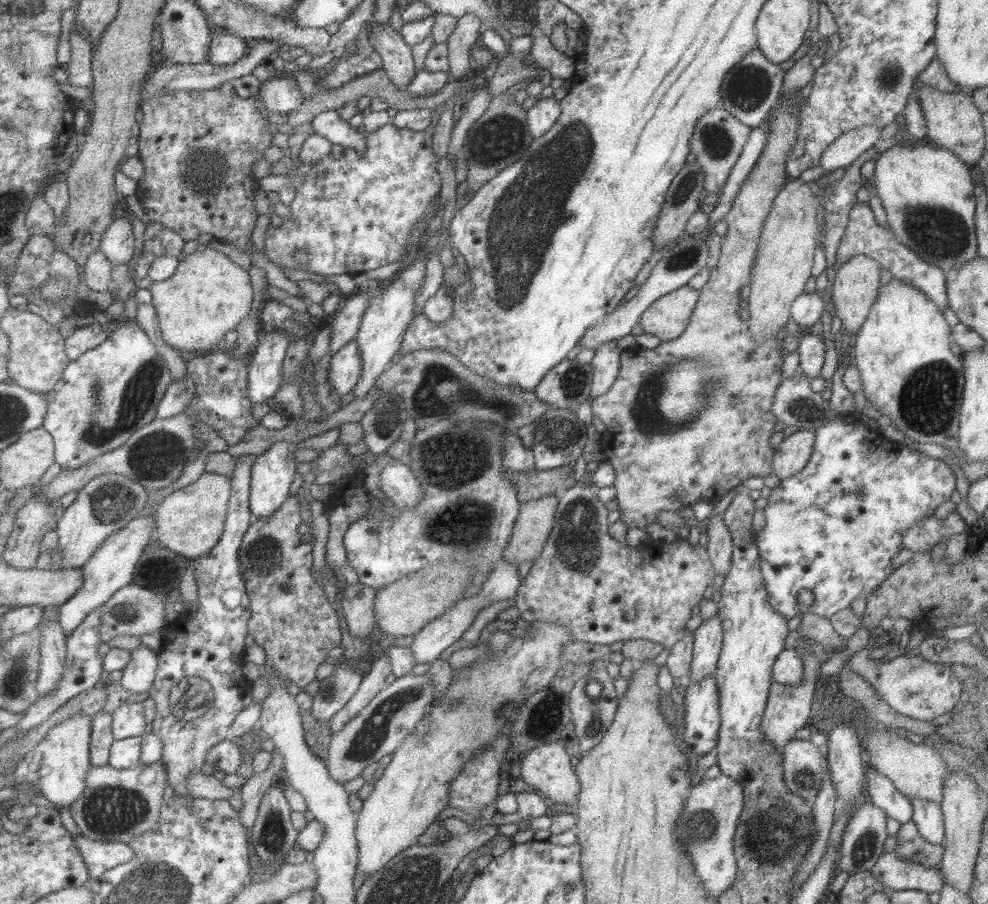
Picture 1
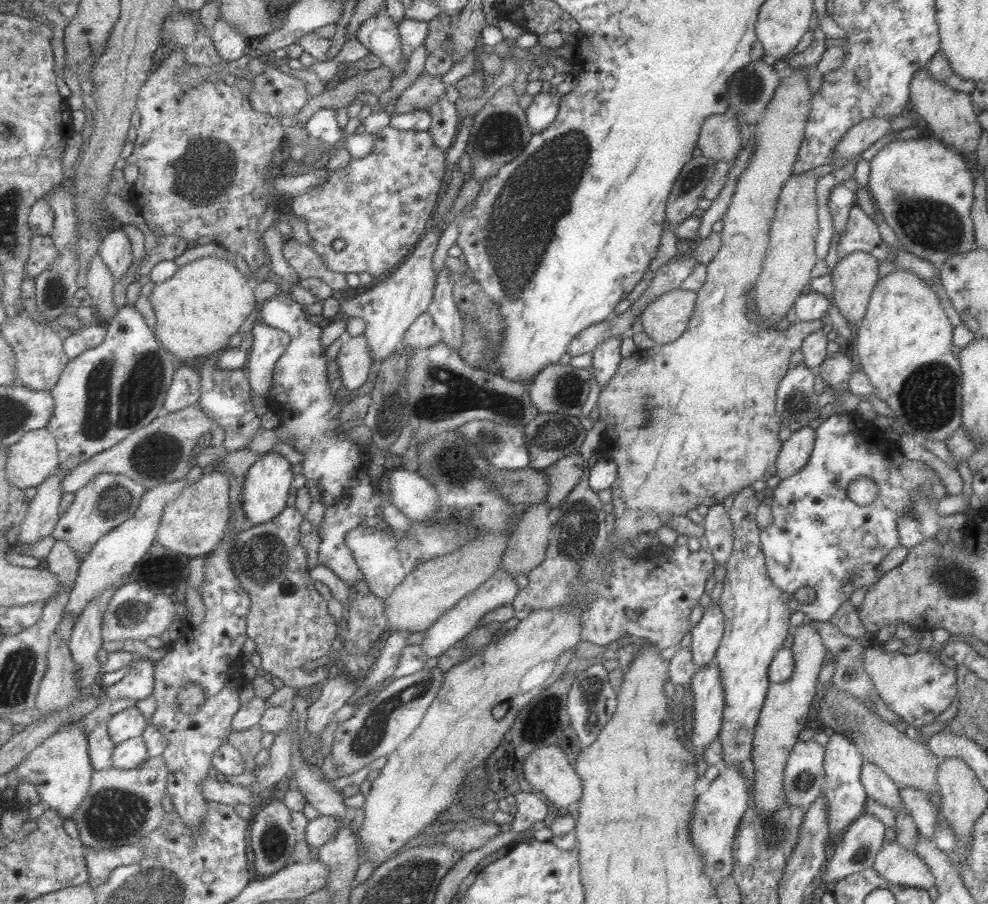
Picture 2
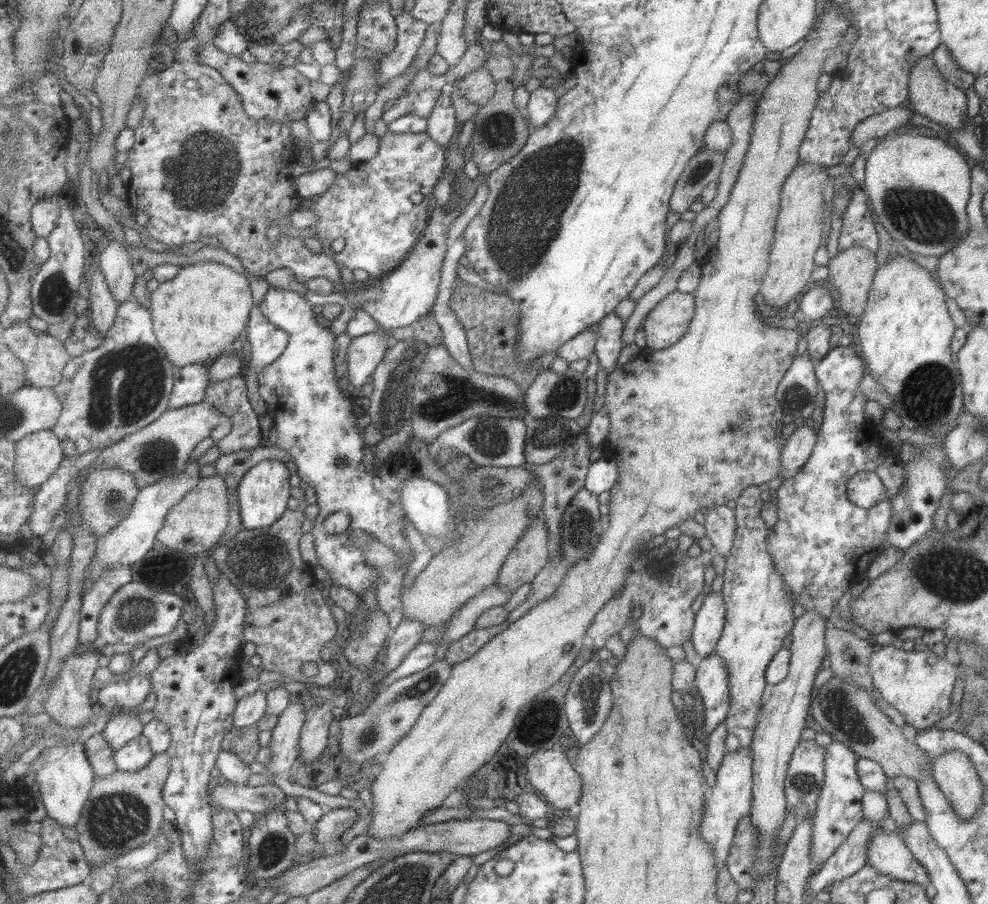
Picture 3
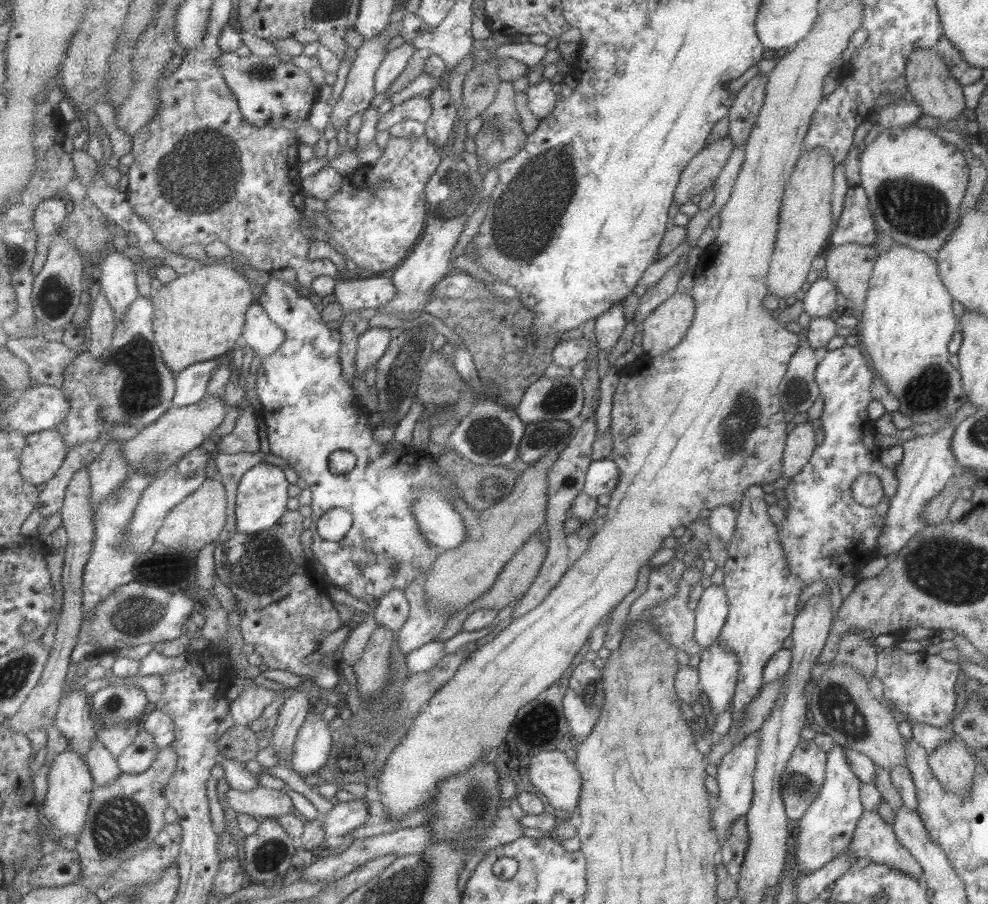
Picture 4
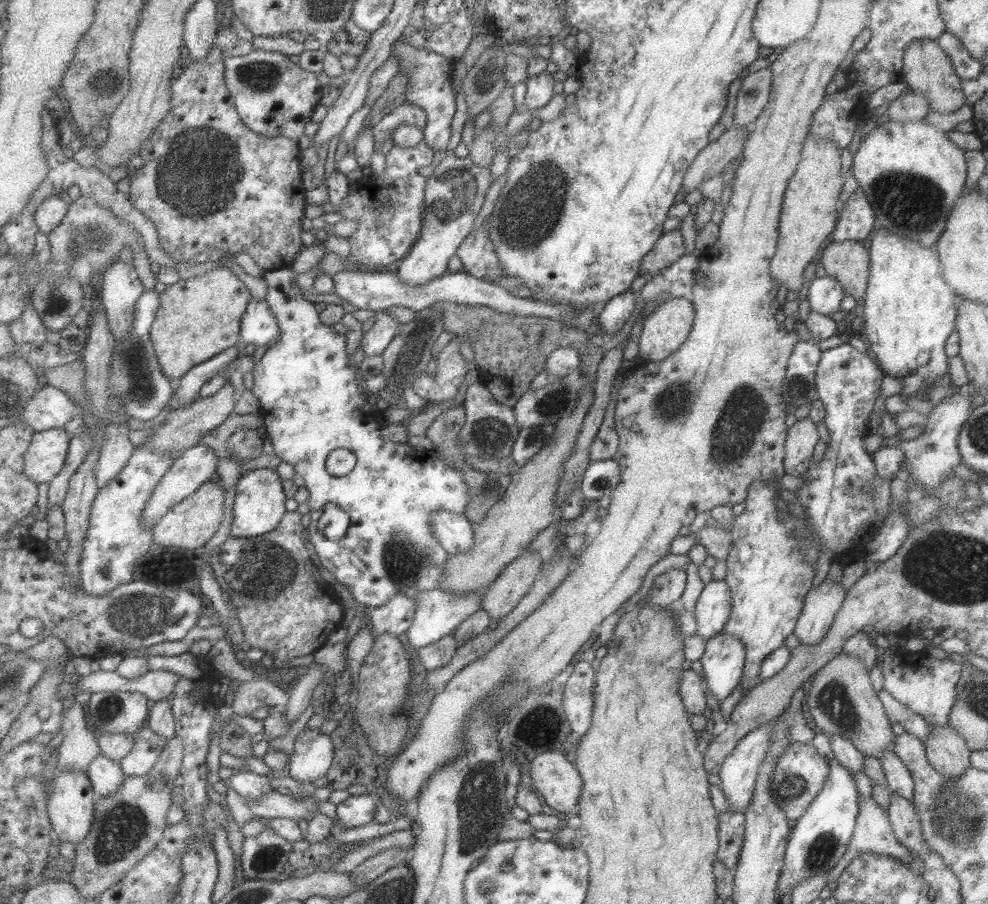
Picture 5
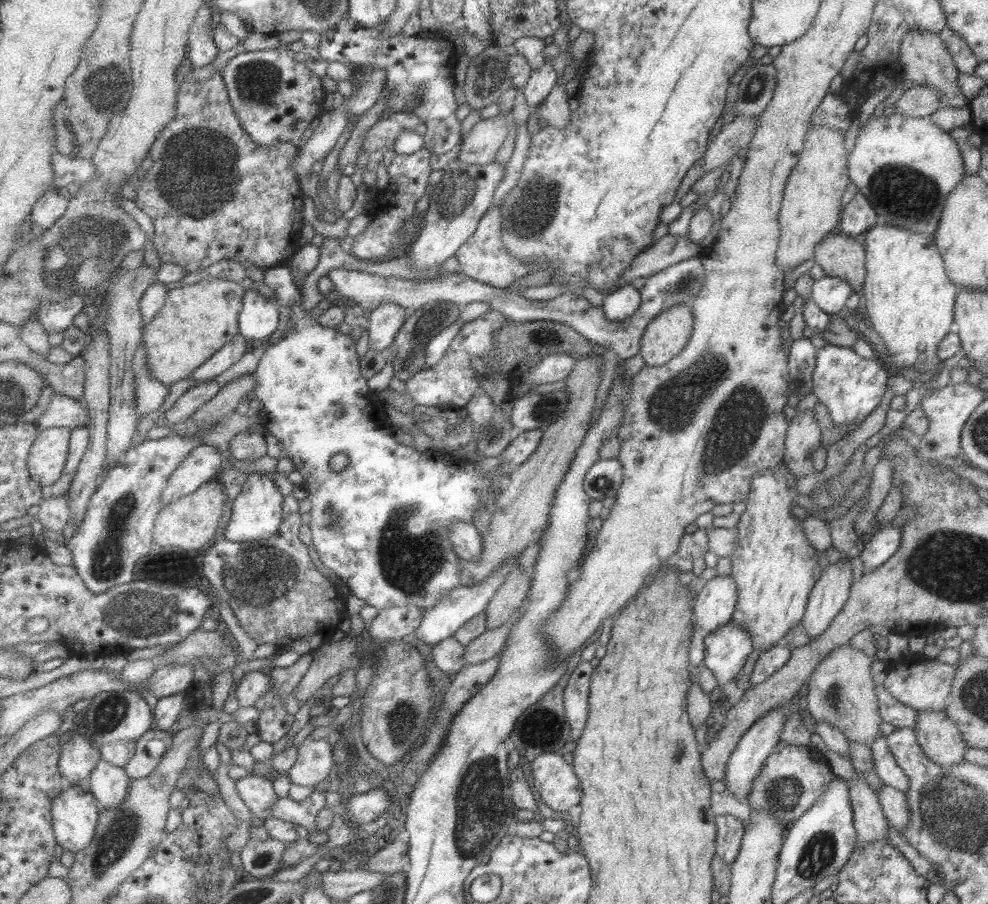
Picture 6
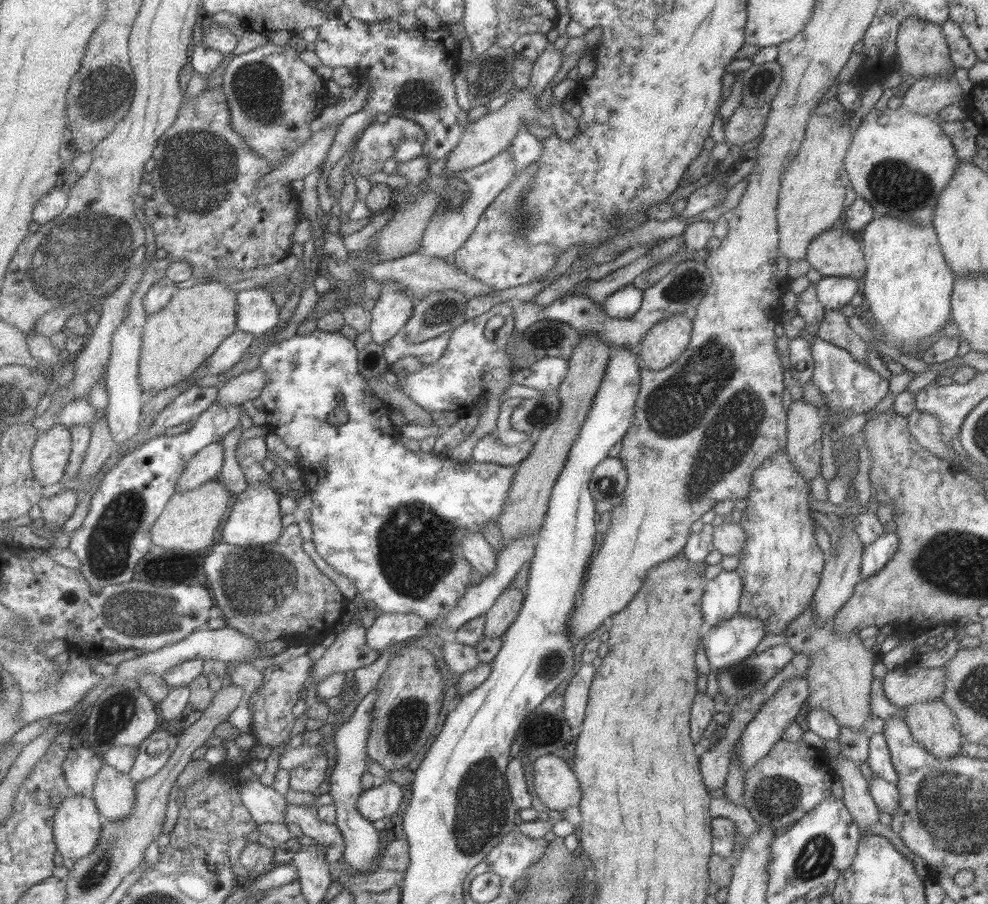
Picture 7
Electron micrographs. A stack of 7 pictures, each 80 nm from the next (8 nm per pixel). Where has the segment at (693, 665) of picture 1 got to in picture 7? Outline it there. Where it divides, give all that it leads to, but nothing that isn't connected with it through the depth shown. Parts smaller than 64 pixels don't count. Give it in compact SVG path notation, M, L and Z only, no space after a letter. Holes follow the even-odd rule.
M722 570L708 580L701 595L704 623L711 626L735 615L742 597L742 586L742 580L735 571Z

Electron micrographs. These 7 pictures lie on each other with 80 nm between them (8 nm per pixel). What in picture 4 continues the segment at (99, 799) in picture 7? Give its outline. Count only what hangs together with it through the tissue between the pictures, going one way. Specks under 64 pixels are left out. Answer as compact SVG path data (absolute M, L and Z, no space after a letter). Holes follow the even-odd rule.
M96 740L96 743L92 746L86 762L90 765L96 787L105 786L117 780L124 773L118 759L100 740Z

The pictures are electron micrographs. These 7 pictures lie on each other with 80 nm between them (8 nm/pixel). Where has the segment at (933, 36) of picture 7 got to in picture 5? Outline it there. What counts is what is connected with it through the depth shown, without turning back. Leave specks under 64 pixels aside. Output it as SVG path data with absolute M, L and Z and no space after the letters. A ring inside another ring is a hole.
M915 39L903 51L902 78L911 91L922 92L926 96L931 111L953 112L966 104L960 78L955 74L950 58L935 40Z

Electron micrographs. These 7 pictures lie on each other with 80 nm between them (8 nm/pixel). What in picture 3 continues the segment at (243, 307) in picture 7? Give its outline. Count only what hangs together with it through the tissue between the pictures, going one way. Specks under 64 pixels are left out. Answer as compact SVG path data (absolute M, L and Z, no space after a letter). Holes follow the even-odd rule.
M256 305L252 308L246 334L252 351L249 372L257 375L278 360L290 341L290 334L273 324L261 307Z

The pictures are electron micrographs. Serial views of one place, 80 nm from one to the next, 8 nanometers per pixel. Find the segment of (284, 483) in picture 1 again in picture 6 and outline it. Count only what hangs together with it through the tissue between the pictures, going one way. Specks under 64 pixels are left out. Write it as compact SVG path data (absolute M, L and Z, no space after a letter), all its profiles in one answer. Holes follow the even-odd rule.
M258 472L249 474L241 494L233 504L232 520L226 526L224 538L235 542L257 542L273 538L286 518L286 515L283 514L285 497L279 492L271 474L263 475Z

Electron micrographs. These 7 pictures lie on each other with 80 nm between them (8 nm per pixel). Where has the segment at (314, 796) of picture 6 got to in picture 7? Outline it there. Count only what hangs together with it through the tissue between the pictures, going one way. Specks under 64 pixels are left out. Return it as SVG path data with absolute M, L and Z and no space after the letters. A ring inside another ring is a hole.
M289 805L287 823L297 824L303 834L317 841L317 844L327 846L326 858L329 864L339 863L345 857L345 837L340 828L333 823L321 820L318 808L307 805Z

